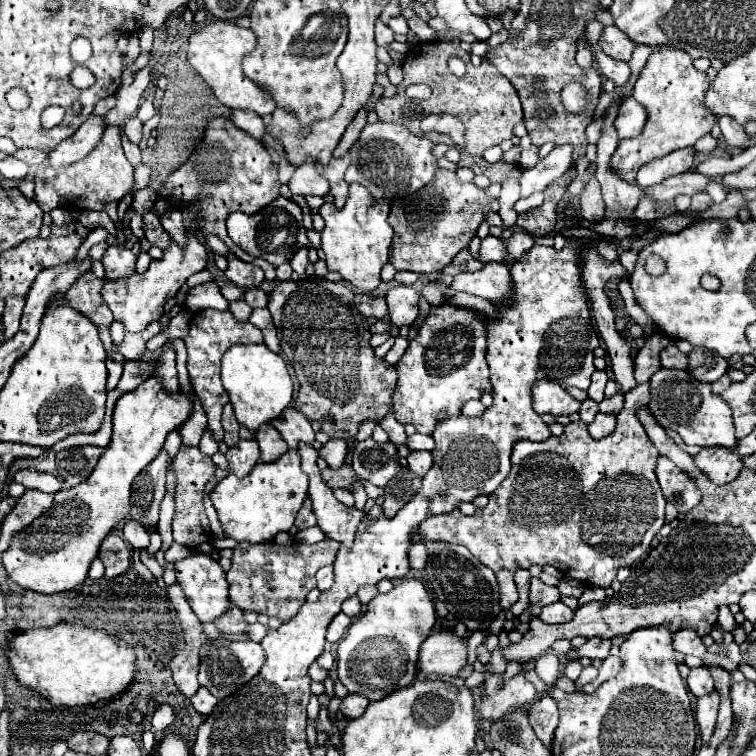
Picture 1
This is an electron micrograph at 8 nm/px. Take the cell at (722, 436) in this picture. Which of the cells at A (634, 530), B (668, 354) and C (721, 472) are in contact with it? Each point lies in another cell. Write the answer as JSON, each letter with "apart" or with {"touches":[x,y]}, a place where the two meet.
{"A":{"touches":[650,393]},"B":{"touches":[672,368]},"C":{"touches":[718,446]}}

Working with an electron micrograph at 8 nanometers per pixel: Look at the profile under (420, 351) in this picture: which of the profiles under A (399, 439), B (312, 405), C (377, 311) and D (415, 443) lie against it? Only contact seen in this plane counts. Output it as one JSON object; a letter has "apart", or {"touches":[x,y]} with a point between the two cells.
{"A":{"touches":[396,419]},"B":{"touches":[394,388]},"C":"apart","D":{"touches":[424,434]}}

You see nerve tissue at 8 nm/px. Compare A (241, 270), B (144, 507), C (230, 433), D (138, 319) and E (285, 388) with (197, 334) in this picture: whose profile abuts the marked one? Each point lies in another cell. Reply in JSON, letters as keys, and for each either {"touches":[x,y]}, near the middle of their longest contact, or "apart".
{"A":"apart","B":"apart","C":{"touches":[220,420]},"D":"apart","E":{"touches":[220,364]}}

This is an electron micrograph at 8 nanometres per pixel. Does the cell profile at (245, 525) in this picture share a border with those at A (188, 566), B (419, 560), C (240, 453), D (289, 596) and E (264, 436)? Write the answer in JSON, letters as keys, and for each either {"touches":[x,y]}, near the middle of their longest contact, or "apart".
{"A":"apart","B":"apart","C":{"touches":[246,474]},"D":{"touches":[259,543]},"E":{"touches":[275,459]}}

